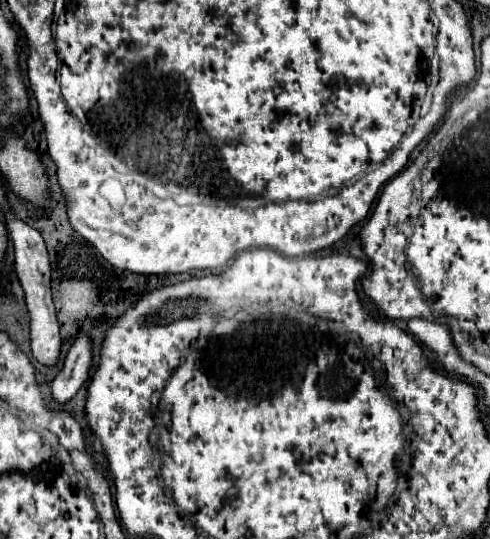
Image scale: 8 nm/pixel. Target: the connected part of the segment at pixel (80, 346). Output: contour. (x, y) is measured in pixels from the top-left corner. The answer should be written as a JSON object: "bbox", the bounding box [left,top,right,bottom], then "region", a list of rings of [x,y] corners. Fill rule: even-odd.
{"bbox":[50,335,92,405],"region":[[[80,335],[68,351],[68,357],[64,361],[64,369],[50,383],[52,399],[62,405],[68,403],[76,395],[76,391],[82,387],[82,383],[88,379],[90,363],[92,363],[90,337]]]}

